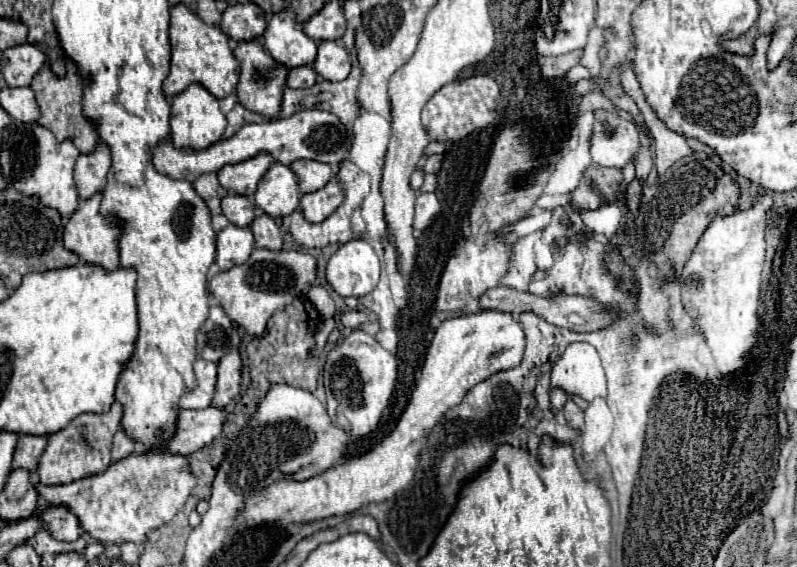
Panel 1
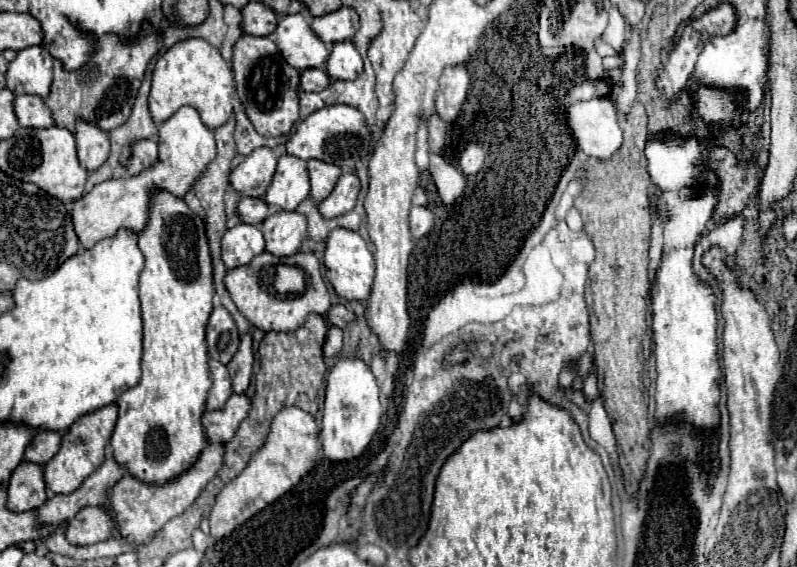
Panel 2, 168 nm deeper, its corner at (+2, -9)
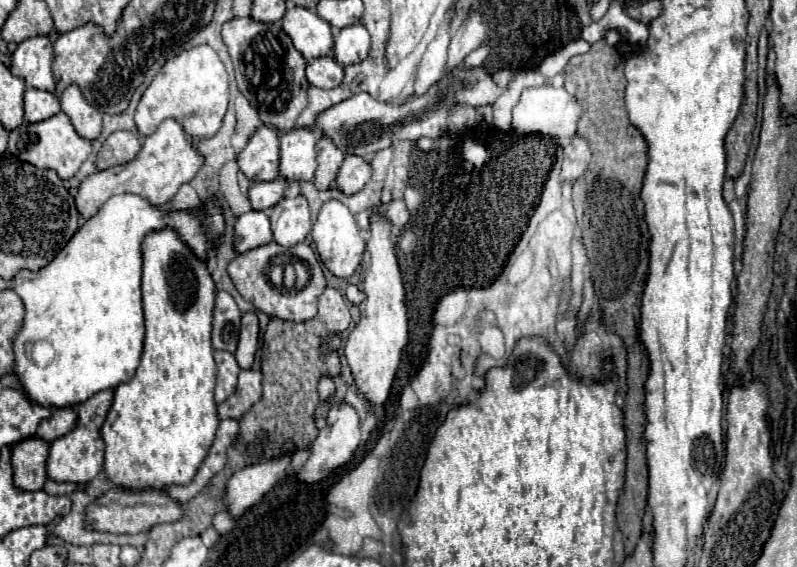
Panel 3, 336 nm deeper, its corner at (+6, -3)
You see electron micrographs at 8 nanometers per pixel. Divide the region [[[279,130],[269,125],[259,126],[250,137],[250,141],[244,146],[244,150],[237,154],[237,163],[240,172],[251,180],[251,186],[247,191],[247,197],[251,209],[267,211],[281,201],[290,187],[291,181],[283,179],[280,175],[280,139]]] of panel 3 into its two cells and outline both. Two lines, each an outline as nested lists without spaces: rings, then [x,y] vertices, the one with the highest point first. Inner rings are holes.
[[[269,125],[259,126],[244,146],[244,150],[237,154],[237,163],[240,172],[251,182],[272,181],[280,178],[280,139],[279,130]]]
[[[282,176],[272,181],[251,182],[247,197],[251,209],[267,211],[281,201],[290,187],[291,181],[283,179]]]

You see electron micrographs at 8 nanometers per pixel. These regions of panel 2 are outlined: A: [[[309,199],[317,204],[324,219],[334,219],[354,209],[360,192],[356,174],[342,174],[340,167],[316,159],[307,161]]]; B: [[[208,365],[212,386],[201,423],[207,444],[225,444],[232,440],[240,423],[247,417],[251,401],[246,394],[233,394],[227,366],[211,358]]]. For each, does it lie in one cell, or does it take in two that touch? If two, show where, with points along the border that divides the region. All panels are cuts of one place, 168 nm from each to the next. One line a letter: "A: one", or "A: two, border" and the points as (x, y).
A: two, border (343, 174), (337, 179), (332, 190), (317, 204)
B: two, border (232, 393), (222, 406), (214, 410), (205, 411)

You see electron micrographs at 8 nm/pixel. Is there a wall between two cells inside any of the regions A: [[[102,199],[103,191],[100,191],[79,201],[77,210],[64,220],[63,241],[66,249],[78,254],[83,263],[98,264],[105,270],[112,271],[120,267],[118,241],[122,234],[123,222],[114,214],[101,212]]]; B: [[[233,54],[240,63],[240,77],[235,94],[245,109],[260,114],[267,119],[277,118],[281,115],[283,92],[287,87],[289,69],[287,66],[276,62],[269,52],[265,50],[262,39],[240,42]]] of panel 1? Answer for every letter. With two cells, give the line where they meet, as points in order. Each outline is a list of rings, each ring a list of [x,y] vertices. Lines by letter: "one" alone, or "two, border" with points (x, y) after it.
A: one
B: one

